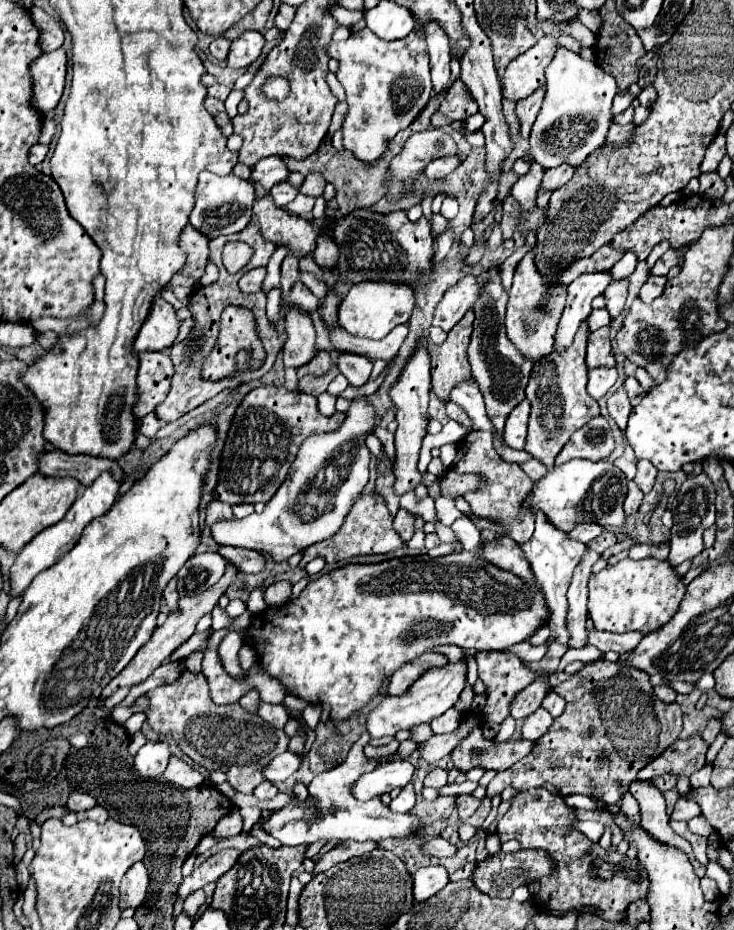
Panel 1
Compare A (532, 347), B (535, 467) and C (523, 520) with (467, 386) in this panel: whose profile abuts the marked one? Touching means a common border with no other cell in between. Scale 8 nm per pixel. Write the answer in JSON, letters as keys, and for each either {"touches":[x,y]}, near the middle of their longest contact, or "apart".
{"A":"apart","B":"apart","C":{"touches":[483,430]}}

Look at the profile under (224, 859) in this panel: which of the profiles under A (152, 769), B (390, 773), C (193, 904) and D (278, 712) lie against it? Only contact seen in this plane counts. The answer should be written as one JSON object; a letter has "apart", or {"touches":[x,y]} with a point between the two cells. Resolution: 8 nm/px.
{"A":"apart","B":"apart","C":{"touches":[192,893]},"D":"apart"}

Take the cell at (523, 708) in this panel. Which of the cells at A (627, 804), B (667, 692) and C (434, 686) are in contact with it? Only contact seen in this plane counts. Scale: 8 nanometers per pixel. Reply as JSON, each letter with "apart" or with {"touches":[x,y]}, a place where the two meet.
{"A":"apart","B":"apart","C":"apart"}

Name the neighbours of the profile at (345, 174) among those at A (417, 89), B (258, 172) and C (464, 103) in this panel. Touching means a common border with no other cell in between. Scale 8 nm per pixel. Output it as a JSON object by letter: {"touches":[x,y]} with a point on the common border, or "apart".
{"A":{"touches":[391,140]},"B":{"touches":[285,163]},"C":{"touches":[437,109]}}

